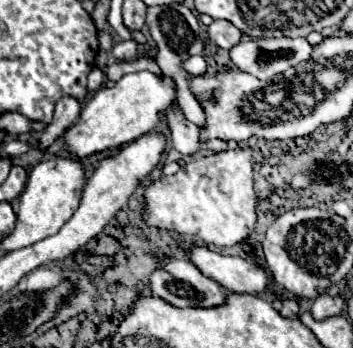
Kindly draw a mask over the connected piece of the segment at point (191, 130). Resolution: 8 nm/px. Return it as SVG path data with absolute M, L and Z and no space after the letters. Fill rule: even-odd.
M172 107L172 111L168 113L168 127L174 149L178 149L184 155L192 155L200 149L198 127L190 123L178 107Z

